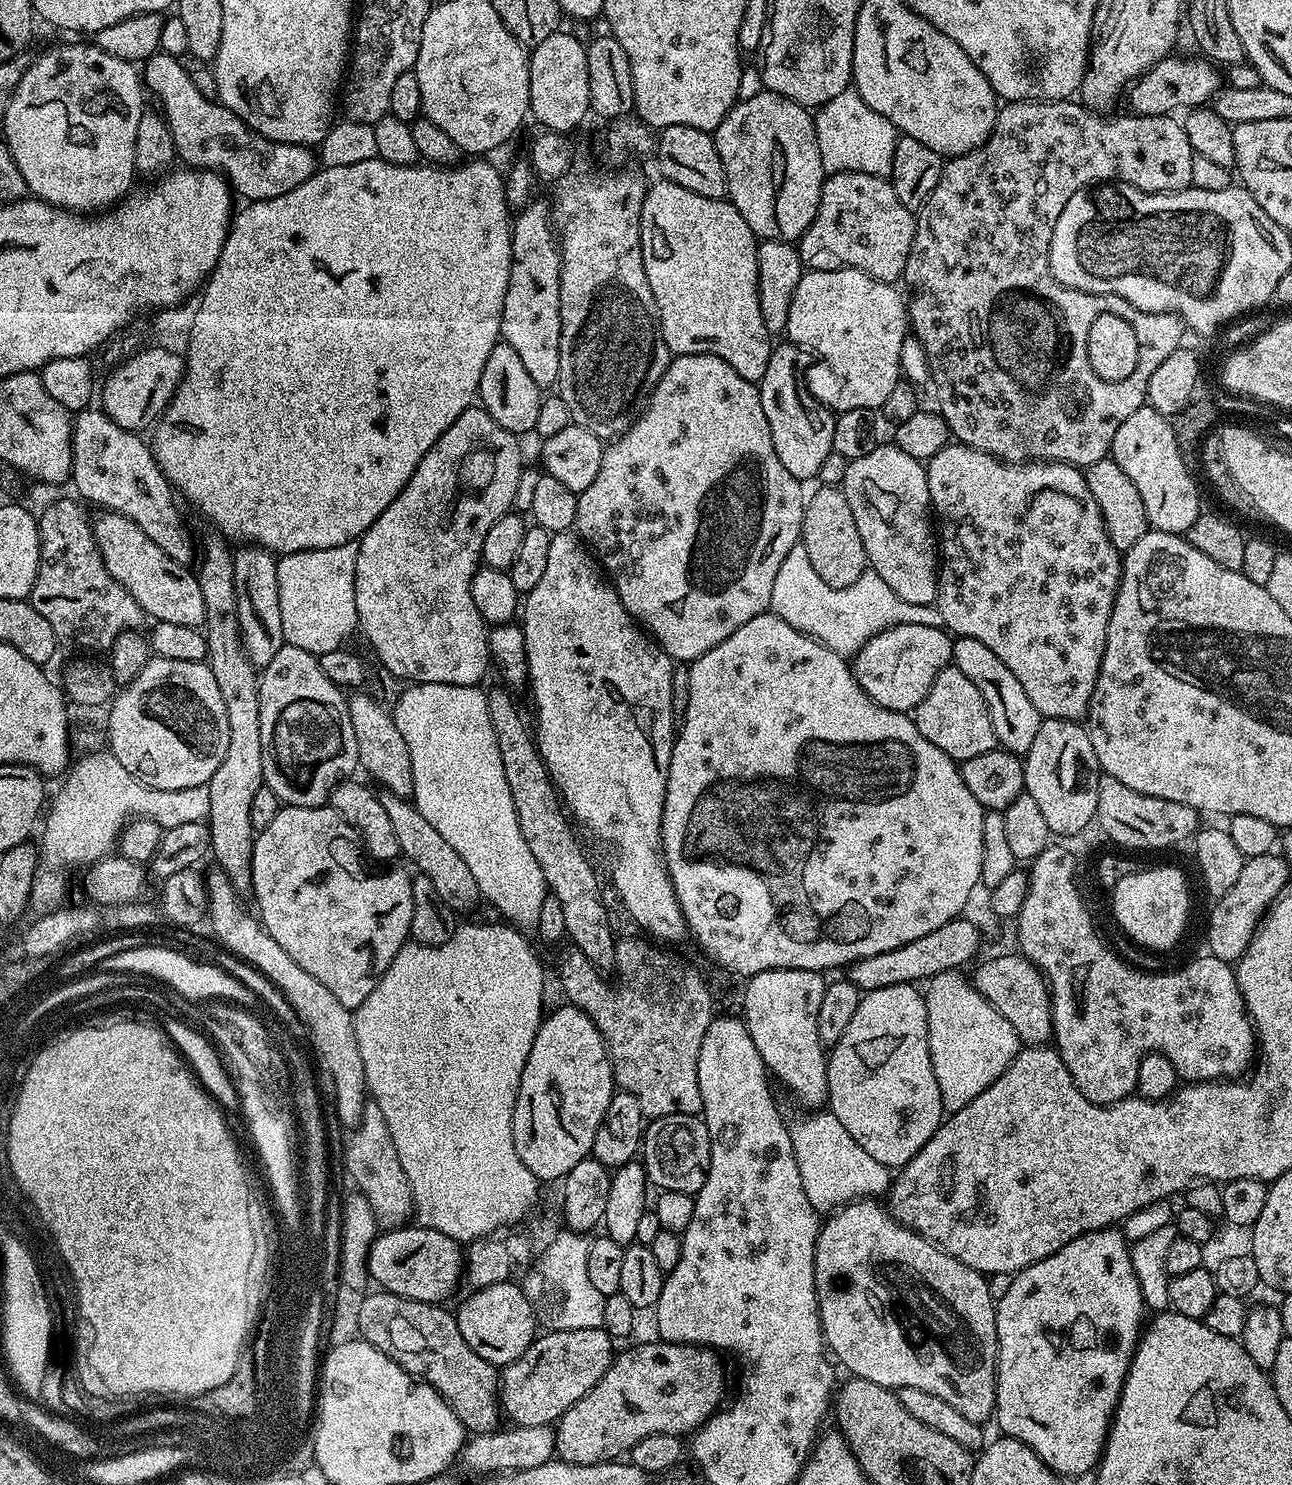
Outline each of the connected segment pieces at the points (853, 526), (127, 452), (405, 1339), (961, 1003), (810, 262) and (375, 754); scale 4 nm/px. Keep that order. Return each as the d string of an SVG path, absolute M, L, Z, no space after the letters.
M817 487L817 492L807 497L804 505L804 521L800 539L806 546L810 566L818 570L818 578L835 588L845 588L854 582L866 570L869 563L866 550L863 549L853 511L839 487Z
M89 406L75 413L72 421L70 484L81 492L79 495L89 505L97 504L97 509L117 512L130 518L130 522L140 527L146 538L150 538L158 550L174 558L174 562L191 565L198 552L197 545L194 540L192 544L191 534L184 529L184 520L172 501L174 489L162 474L149 441L144 441L144 438L130 430L122 430L122 426L118 426L99 407Z
M383 1290L372 1291L364 1296L369 1295L356 1312L362 1339L398 1362L413 1378L438 1390L469 1433L497 1431L502 1421L500 1372L497 1365L478 1358L478 1354L466 1346L455 1315L439 1304L416 1302Z
M959 971L943 972L927 981L926 1002L928 1045L931 1065L938 1080L945 1111L953 1113L969 1104L1008 1069L1022 1041L1008 1019L984 998Z
M833 172L825 179L822 186L822 198L814 222L810 222L807 230L800 235L798 241L800 260L809 269L820 270L825 267L824 260L820 256L829 252L836 259L833 261L837 265L857 268L876 280L895 285L904 275L910 246L914 242L915 229L916 218L913 209L898 202L898 194L894 194L891 179L861 172Z
M356 692L349 697L351 725L358 743L359 765L366 767L369 774L382 785L385 791L396 796L409 797L413 790L413 771L410 763L410 750L402 732L391 716L391 711L384 708L367 692Z

